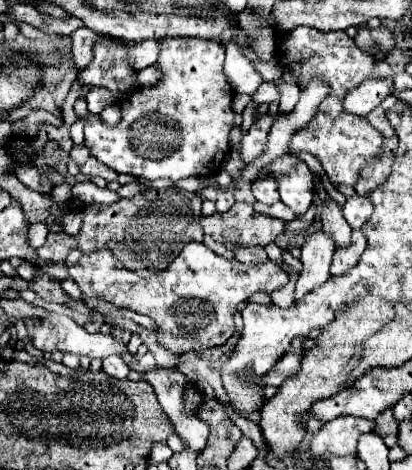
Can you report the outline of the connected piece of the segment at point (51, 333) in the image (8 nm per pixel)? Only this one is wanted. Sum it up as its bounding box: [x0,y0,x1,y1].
[25,314,127,358]

